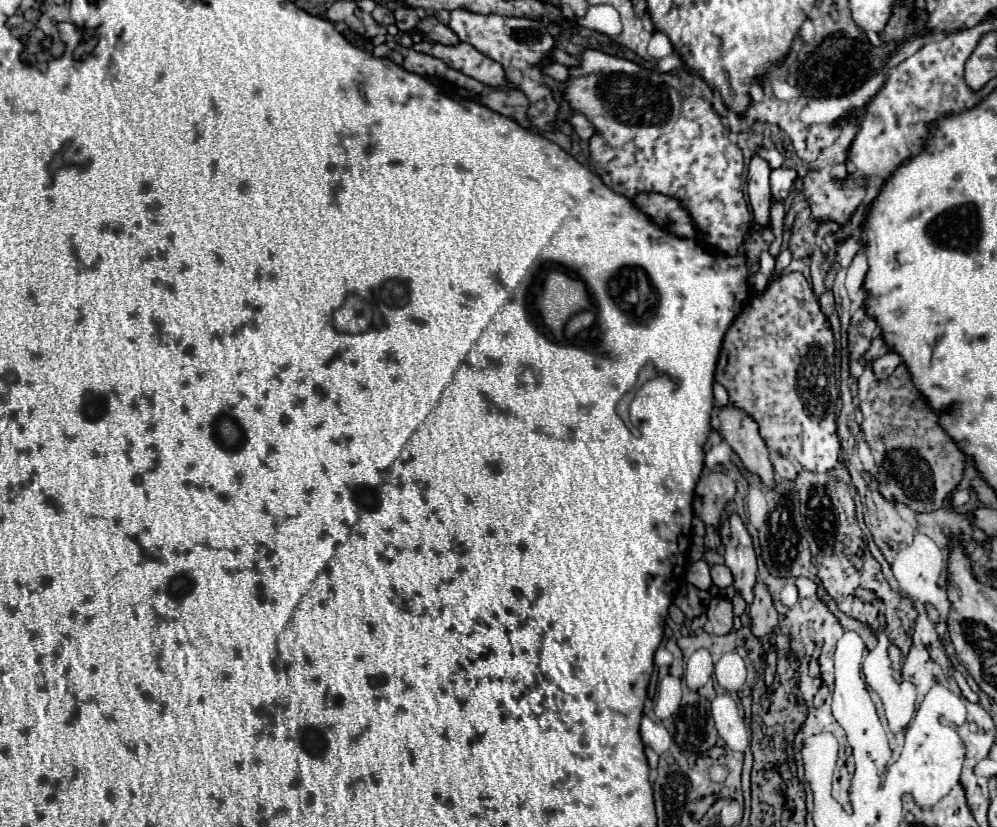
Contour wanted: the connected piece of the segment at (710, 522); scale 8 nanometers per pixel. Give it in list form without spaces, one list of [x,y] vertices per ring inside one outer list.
[[[710,472],[698,480],[696,498],[694,498],[694,514],[706,526],[718,526],[720,514],[736,494],[736,484],[722,472]]]

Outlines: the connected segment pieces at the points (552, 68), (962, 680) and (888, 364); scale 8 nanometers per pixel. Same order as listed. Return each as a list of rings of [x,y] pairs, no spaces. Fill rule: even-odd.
[[[550,62],[546,68],[544,68],[544,74],[560,80],[560,82],[568,82],[570,80],[570,70],[558,62]]]
[[[956,669],[953,670],[953,676],[961,690],[962,695],[970,702],[978,704],[978,695],[974,691],[972,691],[972,689],[967,683],[966,678]]]
[[[888,352],[888,354],[880,356],[880,358],[876,358],[872,366],[874,366],[874,374],[876,374],[876,378],[884,380],[884,378],[888,378],[888,376],[896,370],[896,366],[900,366],[900,364],[902,364],[900,354],[896,354],[896,352]]]

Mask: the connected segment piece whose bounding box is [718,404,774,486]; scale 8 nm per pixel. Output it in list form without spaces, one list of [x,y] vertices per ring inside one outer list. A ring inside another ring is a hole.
[[[726,404],[724,408],[720,408],[718,418],[722,424],[720,434],[740,456],[744,468],[752,474],[758,474],[766,486],[772,486],[774,472],[768,458],[766,442],[758,432],[758,422],[734,404]]]

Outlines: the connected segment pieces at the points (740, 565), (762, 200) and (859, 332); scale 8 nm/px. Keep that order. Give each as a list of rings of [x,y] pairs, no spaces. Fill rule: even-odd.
[[[734,512],[730,516],[730,544],[726,546],[726,566],[734,574],[734,590],[740,590],[748,605],[752,604],[754,594],[752,588],[756,584],[756,554],[752,546],[752,536],[746,530],[744,520]]]
[[[754,156],[750,162],[750,172],[748,172],[748,196],[750,204],[754,210],[754,222],[760,228],[770,226],[770,206],[772,206],[772,194],[770,194],[770,166],[764,158]]]
[[[860,306],[852,314],[852,322],[850,322],[850,330],[848,330],[850,360],[864,356],[864,352],[870,348],[872,334],[874,334],[876,326],[878,326],[878,322],[872,316],[868,316],[868,312],[866,312],[864,306]]]

